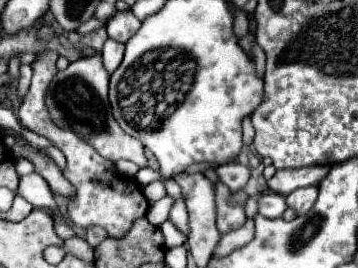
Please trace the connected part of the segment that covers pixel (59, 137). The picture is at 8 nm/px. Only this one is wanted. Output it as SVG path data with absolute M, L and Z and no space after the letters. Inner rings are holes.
M42 50L36 56L36 60L32 62L34 76L32 76L30 90L28 90L24 102L18 110L18 118L20 118L24 128L48 138L56 148L60 148L64 152L64 156L66 156L64 178L76 188L76 194L68 198L68 218L80 228L102 226L102 228L106 228L110 238L122 238L138 218L146 216L150 204L148 204L144 192L138 188L136 182L132 182L130 178L124 180L122 174L112 174L114 162L102 158L84 138L74 134L72 130L58 128L52 122L50 112L46 108L46 90L58 72L56 60L58 60L58 52Z

